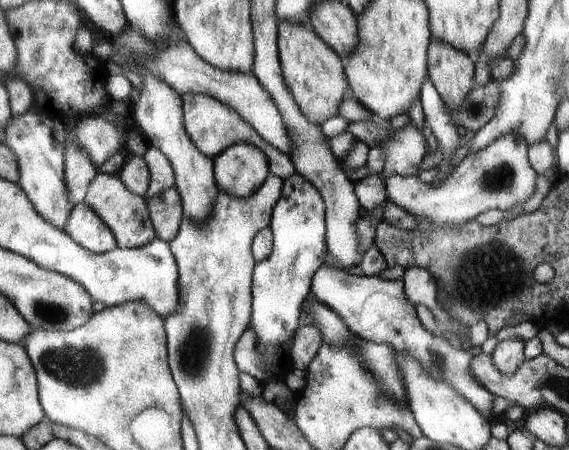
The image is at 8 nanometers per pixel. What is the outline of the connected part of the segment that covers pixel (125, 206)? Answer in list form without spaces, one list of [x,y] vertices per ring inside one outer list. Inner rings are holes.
[[[98,173],[91,180],[89,192],[87,192],[84,201],[109,226],[111,233],[117,238],[119,248],[143,248],[158,238],[158,232],[150,220],[146,197],[130,192],[117,175]]]

